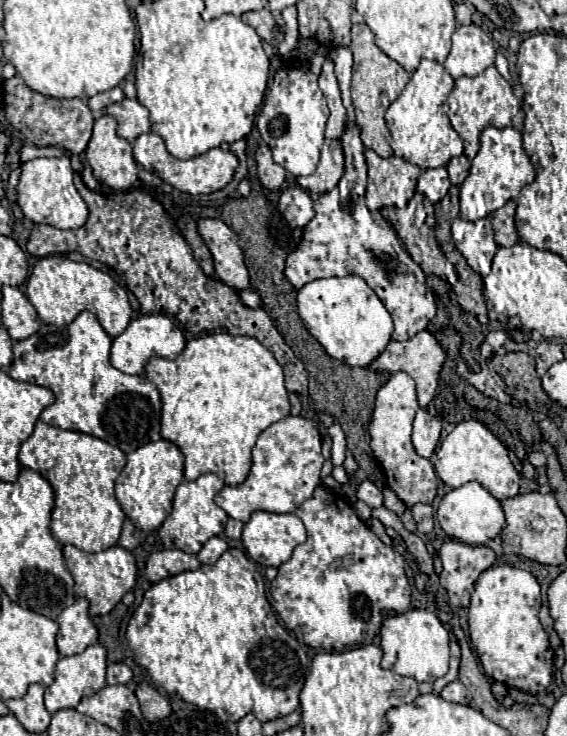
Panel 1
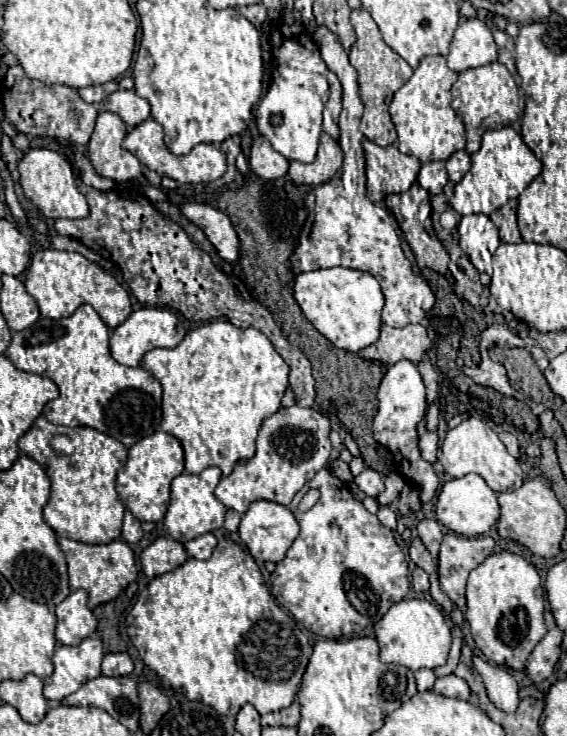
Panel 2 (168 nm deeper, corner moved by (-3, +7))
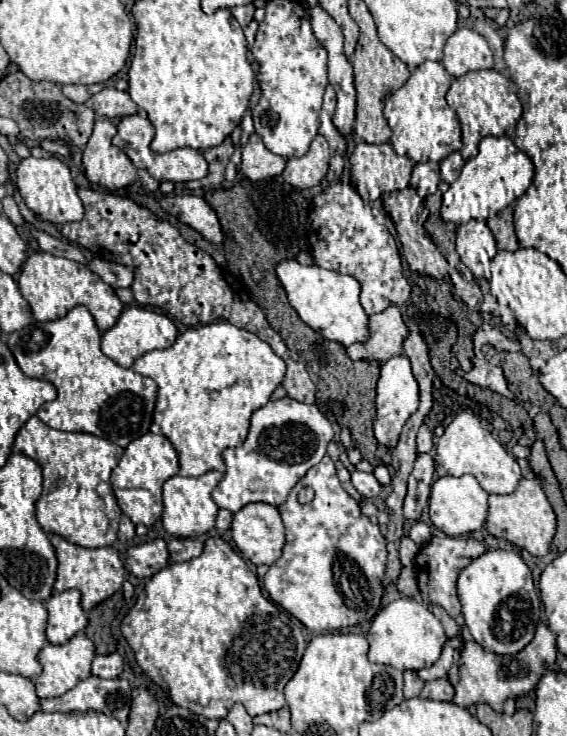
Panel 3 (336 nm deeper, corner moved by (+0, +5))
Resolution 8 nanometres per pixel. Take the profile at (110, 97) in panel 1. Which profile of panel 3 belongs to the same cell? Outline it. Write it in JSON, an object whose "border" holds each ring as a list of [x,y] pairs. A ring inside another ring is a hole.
{"border":[[[63,85],[61,91],[65,97],[69,97],[73,103],[85,103],[91,95],[99,93],[103,85]]]}

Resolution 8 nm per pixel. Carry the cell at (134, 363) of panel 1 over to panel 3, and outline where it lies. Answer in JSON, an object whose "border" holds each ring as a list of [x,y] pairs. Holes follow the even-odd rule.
{"border":[[[133,305],[133,307],[127,307],[117,323],[107,329],[101,337],[101,351],[113,359],[117,365],[121,367],[131,367],[133,361],[141,355],[145,355],[147,351],[155,351],[155,349],[167,349],[175,343],[177,339],[177,327],[175,323],[165,317],[165,315],[159,315],[155,311],[149,311],[145,307],[139,307],[139,305]]]}

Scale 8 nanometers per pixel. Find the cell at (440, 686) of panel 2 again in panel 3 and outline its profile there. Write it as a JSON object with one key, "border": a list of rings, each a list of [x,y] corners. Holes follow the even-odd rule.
{"border":[[[447,679],[427,681],[421,689],[421,697],[423,699],[433,699],[433,701],[451,701],[453,695],[455,695],[455,689]]]}

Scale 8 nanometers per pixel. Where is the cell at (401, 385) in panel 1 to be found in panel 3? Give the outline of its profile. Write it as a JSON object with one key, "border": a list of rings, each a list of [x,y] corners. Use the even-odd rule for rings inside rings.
{"border":[[[397,355],[397,357],[391,357],[389,361],[385,361],[381,365],[381,377],[377,381],[377,419],[373,423],[373,429],[375,429],[375,439],[393,449],[397,445],[397,439],[399,439],[399,433],[401,433],[401,427],[405,425],[405,421],[409,419],[409,415],[413,411],[417,411],[419,407],[419,387],[417,387],[417,381],[411,373],[411,363],[405,355]]]}

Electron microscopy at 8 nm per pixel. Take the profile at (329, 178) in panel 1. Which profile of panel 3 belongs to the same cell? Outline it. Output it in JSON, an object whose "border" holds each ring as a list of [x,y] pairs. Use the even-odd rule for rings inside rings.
{"border":[[[317,135],[303,157],[291,157],[283,171],[283,179],[297,187],[309,189],[323,181],[329,163],[329,145],[323,135]]]}

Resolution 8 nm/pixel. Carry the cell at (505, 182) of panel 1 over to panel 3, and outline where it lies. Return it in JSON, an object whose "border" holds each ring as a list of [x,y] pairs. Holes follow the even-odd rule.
{"border":[[[483,137],[479,143],[477,157],[469,159],[457,181],[449,185],[443,195],[441,219],[455,225],[467,223],[469,219],[489,219],[519,199],[533,181],[533,161],[515,147],[509,137]]]}

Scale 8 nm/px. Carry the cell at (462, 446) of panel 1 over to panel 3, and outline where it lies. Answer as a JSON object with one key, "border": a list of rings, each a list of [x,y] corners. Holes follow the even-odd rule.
{"border":[[[461,411],[445,427],[445,433],[437,441],[437,465],[441,465],[453,477],[469,473],[479,481],[479,485],[487,493],[497,493],[497,495],[513,493],[521,479],[521,469],[515,457],[505,451],[505,447],[493,437],[489,429],[481,427],[479,419],[471,411]]]}

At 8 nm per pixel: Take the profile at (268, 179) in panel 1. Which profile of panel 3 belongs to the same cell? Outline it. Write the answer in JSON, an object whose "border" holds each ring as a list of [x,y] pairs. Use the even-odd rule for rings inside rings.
{"border":[[[253,133],[249,137],[249,143],[243,147],[243,161],[241,161],[241,173],[251,179],[251,181],[261,181],[267,177],[275,177],[281,175],[281,171],[285,169],[285,159],[281,155],[271,153],[261,137],[257,133]]]}

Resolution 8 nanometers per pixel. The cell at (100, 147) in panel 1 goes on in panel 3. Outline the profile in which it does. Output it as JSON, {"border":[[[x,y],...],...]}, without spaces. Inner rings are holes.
{"border":[[[97,119],[93,135],[83,149],[83,167],[91,183],[111,191],[123,189],[137,179],[137,169],[129,157],[111,143],[117,127],[109,119]]]}

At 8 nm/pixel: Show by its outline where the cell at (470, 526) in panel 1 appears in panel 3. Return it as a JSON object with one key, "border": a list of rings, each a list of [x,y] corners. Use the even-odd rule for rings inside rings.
{"border":[[[463,475],[463,477],[439,477],[433,487],[431,487],[431,497],[429,497],[429,519],[431,523],[443,531],[445,535],[463,535],[477,531],[485,525],[487,519],[487,493],[483,487],[477,483],[473,475]]]}

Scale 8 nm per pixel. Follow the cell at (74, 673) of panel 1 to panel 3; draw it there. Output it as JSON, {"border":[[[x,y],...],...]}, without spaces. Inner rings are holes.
{"border":[[[77,633],[73,639],[69,639],[63,645],[51,645],[47,643],[39,655],[37,661],[41,663],[43,671],[41,675],[37,675],[33,679],[37,695],[41,699],[49,699],[49,697],[59,697],[63,693],[67,693],[69,689],[73,689],[79,681],[87,679],[91,675],[91,661],[93,661],[93,641],[89,641],[85,637],[85,633]]]}

